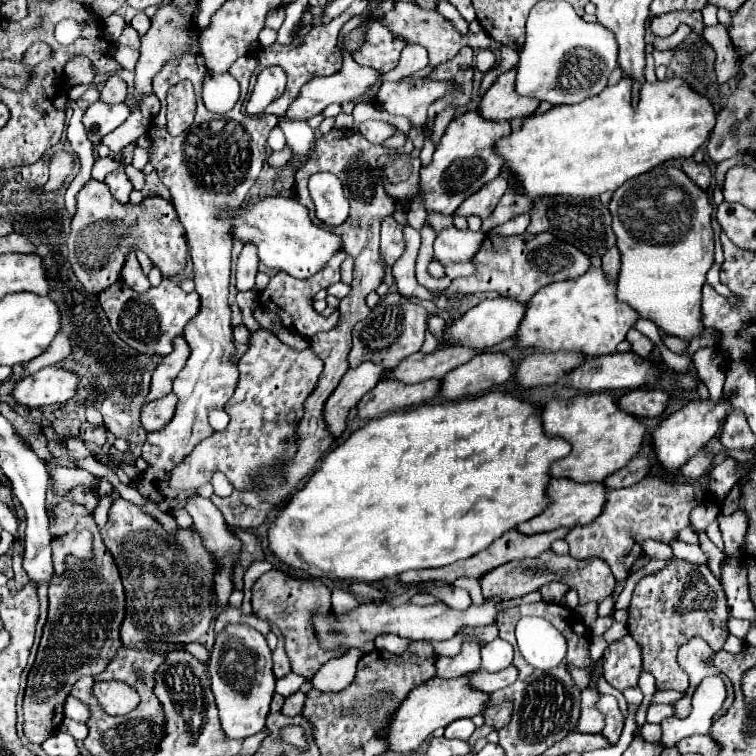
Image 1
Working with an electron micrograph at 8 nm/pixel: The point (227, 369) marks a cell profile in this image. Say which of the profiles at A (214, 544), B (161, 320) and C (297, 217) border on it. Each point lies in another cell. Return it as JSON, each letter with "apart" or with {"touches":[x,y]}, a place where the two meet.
{"A":{"touches":[189,500]},"B":{"touches":[196,313]},"C":{"touches":[229,218]}}

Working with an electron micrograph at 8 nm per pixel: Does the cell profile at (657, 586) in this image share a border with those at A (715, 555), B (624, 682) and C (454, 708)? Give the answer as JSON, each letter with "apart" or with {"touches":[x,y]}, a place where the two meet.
{"A":{"touches":[712,572]},"B":{"touches":[637,647]},"C":"apart"}

